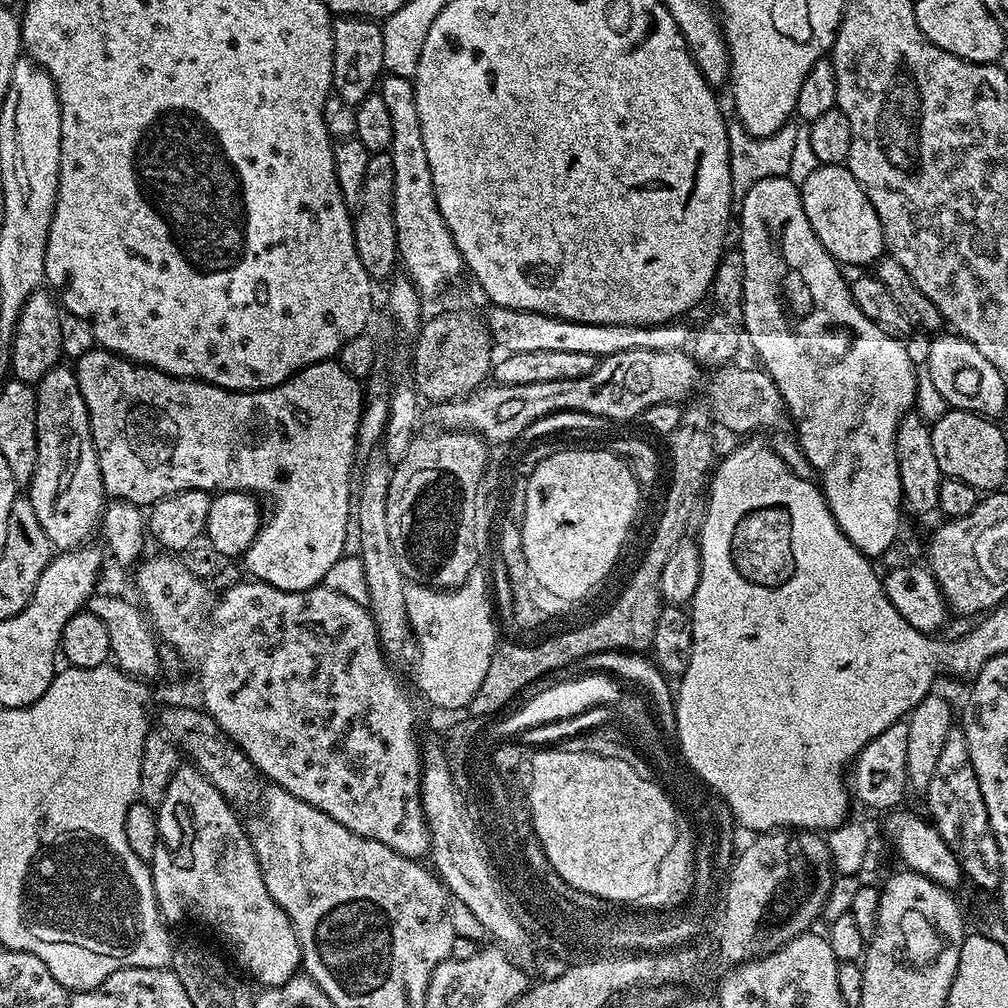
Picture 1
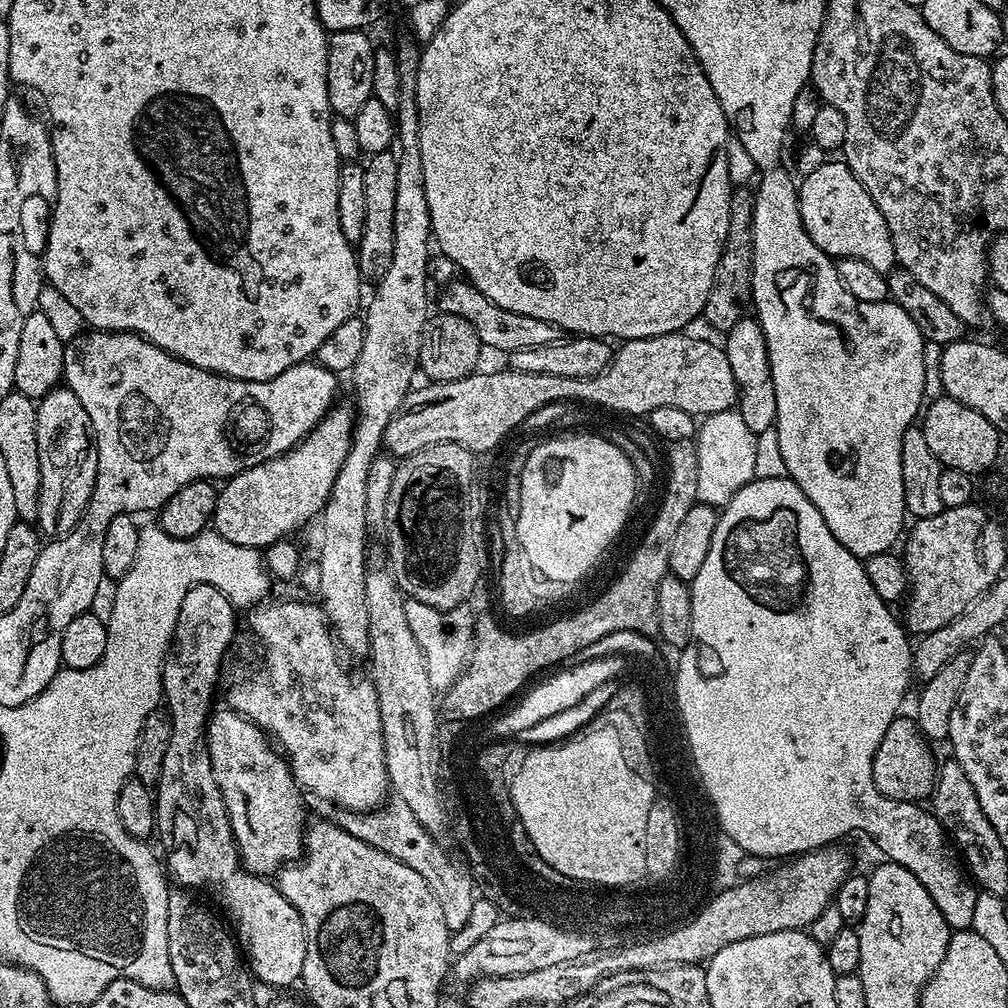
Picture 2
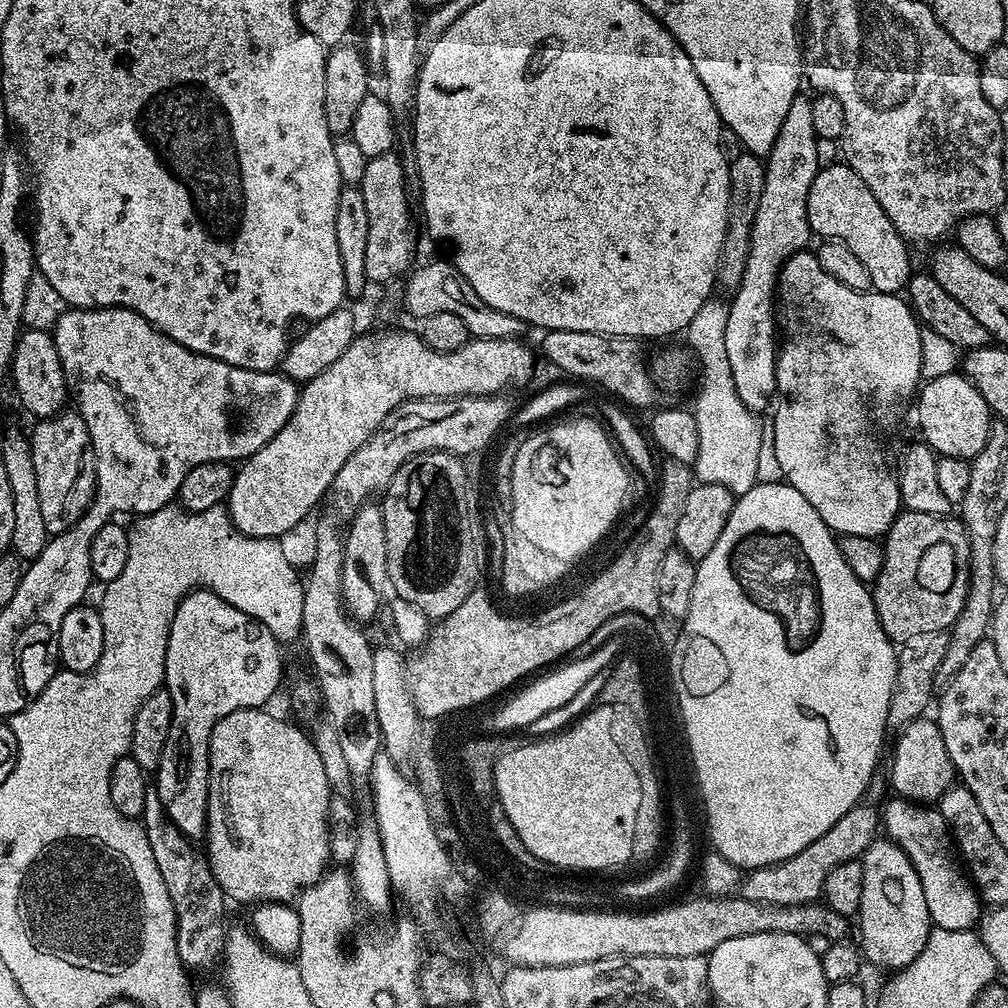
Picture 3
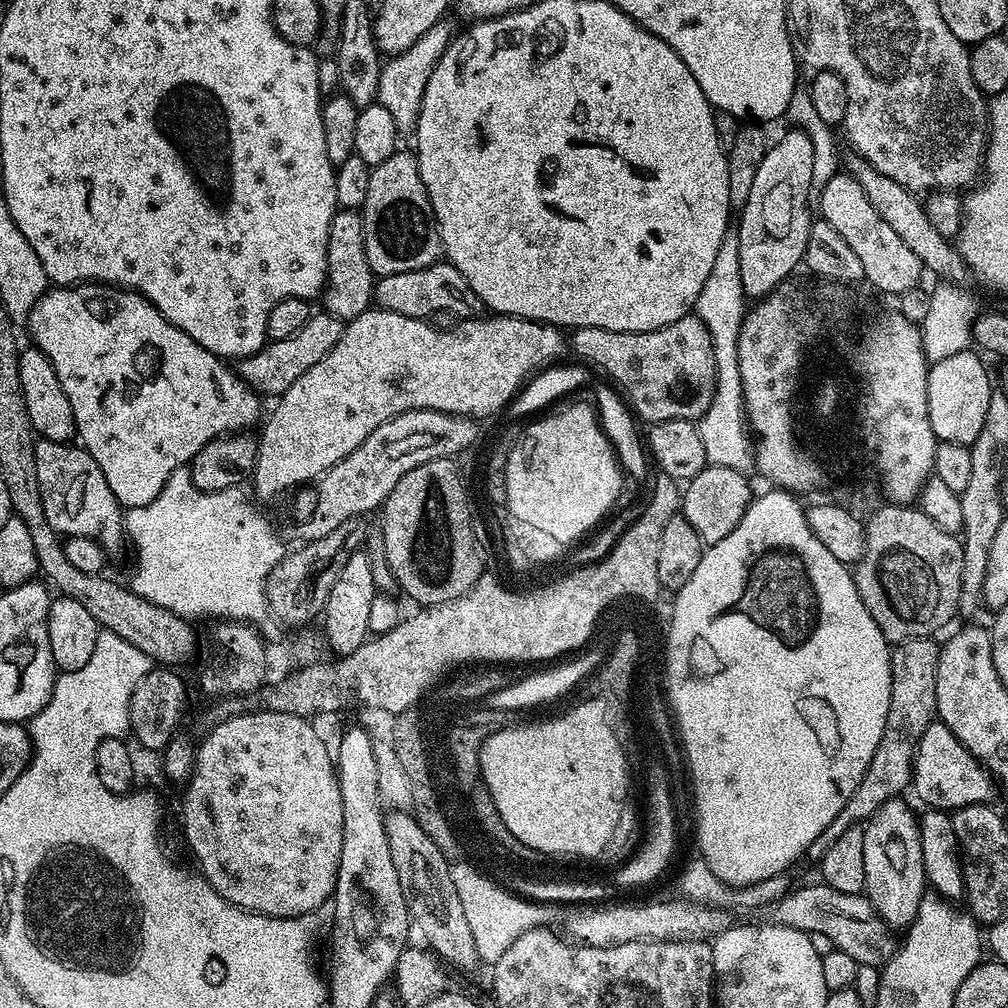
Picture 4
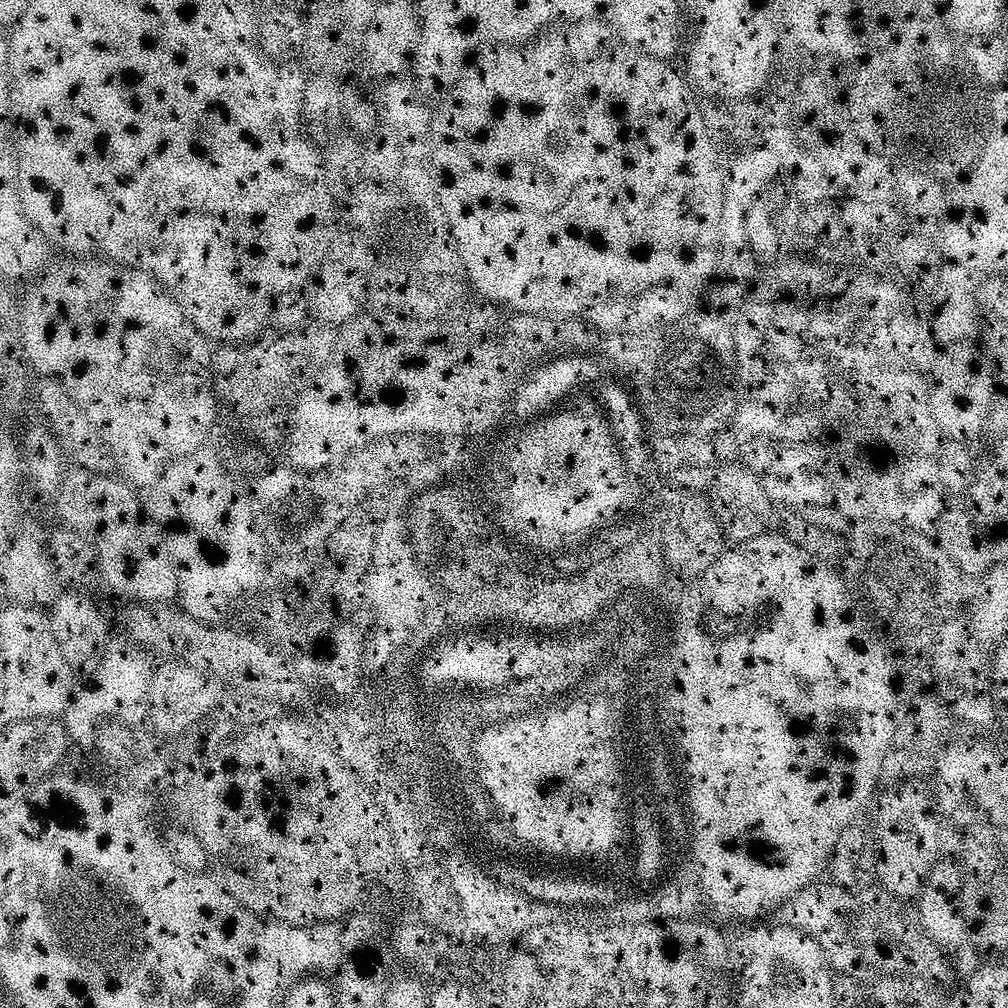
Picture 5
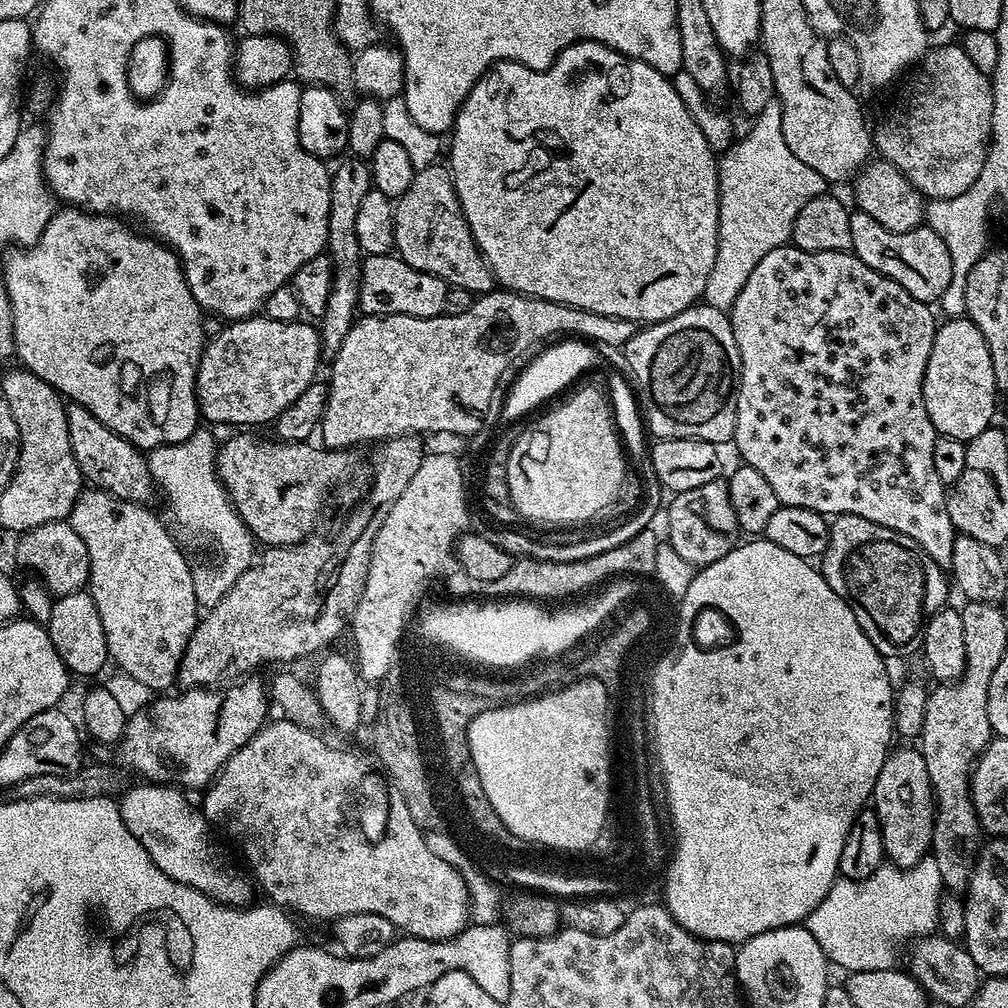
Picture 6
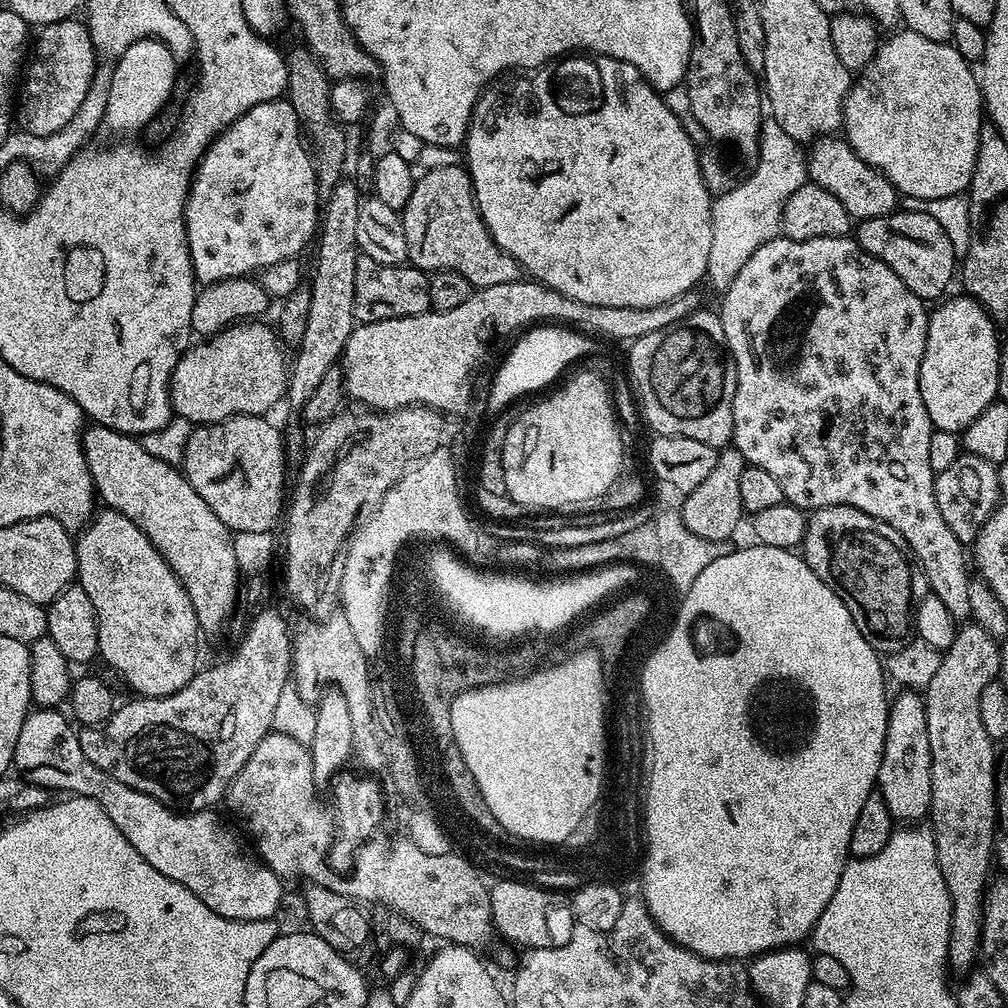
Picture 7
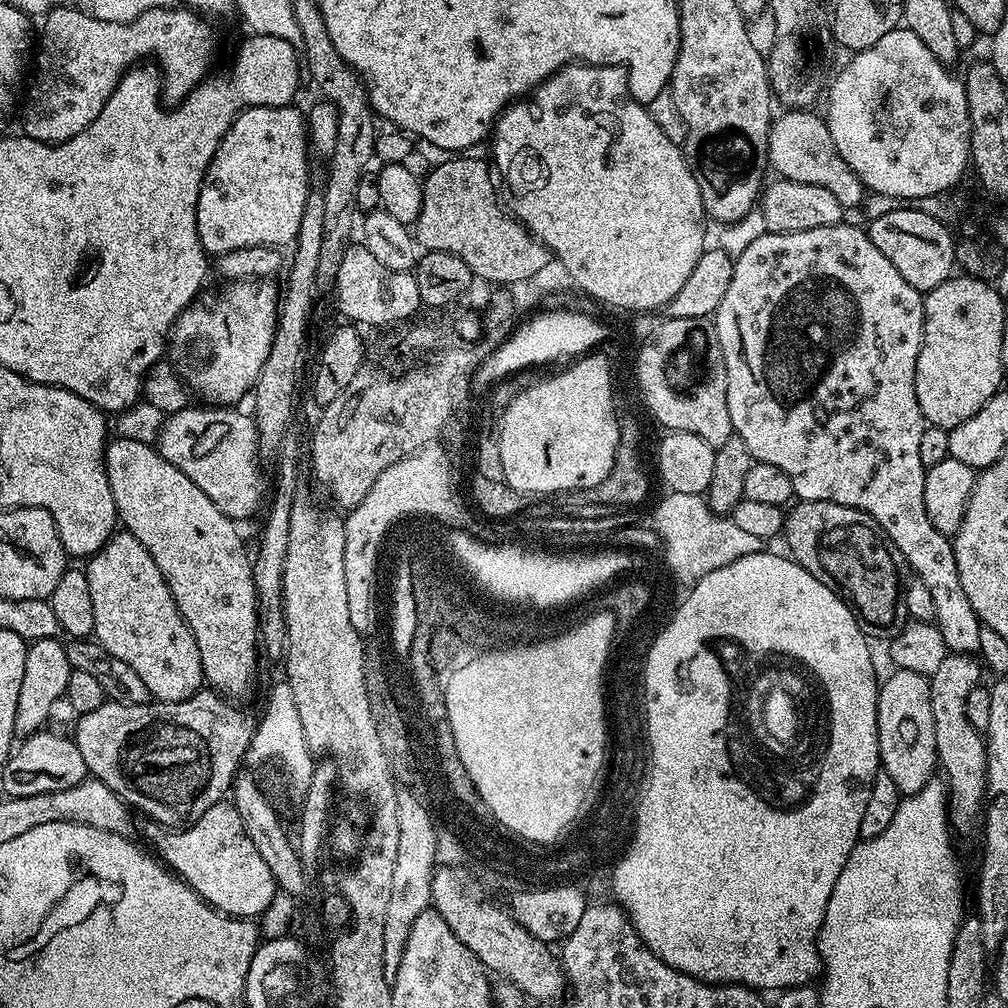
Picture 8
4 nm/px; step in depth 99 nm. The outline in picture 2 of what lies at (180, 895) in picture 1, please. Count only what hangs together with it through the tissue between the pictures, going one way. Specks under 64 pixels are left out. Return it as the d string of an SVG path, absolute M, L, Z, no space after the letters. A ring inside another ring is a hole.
M194 584L186 592L179 607L178 622L174 634L174 651L164 662L164 694L166 711L172 720L170 747L166 750L166 759L162 762L160 781L154 786L156 798L156 830L160 844L164 847L162 860L177 885L188 890L201 888L209 892L222 907L228 911L227 919L232 919L235 939L242 949L243 959L251 975L259 983L267 984L273 990L288 988L297 983L306 962L306 930L302 918L294 906L280 893L271 879L256 876L242 867L240 851L236 848L234 834L230 830L230 818L226 802L218 790L214 770L210 766L208 749L208 722L214 711L212 699L216 696L216 683L220 680L220 667L224 664L224 654L229 650L236 634L237 609L220 590L209 584Z

